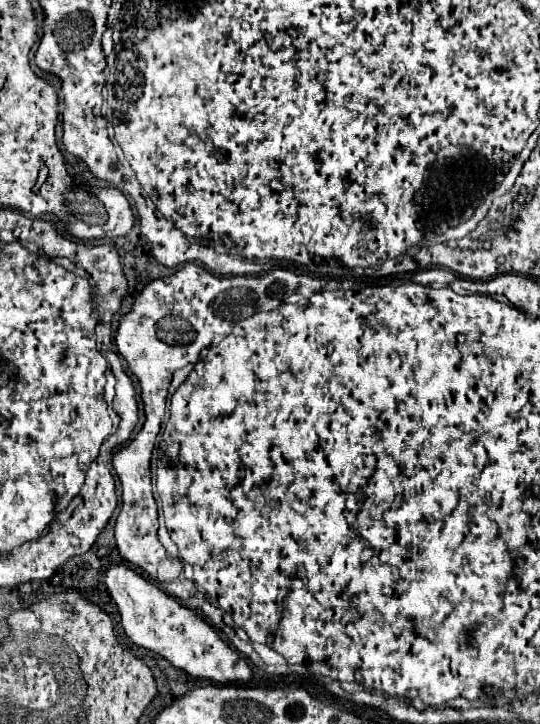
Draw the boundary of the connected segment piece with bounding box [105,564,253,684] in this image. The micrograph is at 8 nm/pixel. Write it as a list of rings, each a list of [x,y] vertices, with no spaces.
[[[111,564],[105,570],[105,586],[119,608],[123,630],[133,644],[161,654],[173,666],[185,670],[193,678],[207,678],[221,684],[247,684],[253,680],[249,662],[227,642],[223,642],[203,618],[199,618],[191,608],[179,604],[175,596],[143,580],[125,564]]]

